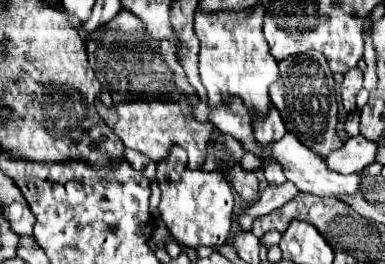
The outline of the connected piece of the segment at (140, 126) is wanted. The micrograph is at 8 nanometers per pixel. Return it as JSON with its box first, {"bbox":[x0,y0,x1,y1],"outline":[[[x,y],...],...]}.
{"bbox":[97,97,213,169],"outline":[[[191,97],[189,101],[121,101],[113,107],[105,107],[101,101],[97,103],[97,111],[101,113],[103,121],[121,137],[125,147],[133,147],[141,153],[145,153],[155,163],[161,161],[173,145],[181,145],[189,155],[189,167],[201,169],[203,157],[207,153],[207,143],[211,139],[213,123],[199,123],[193,117],[193,105],[197,97]]]}

